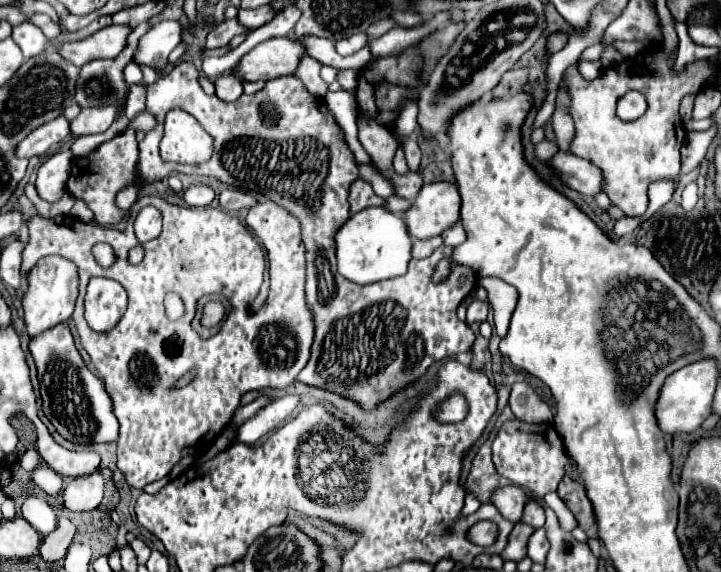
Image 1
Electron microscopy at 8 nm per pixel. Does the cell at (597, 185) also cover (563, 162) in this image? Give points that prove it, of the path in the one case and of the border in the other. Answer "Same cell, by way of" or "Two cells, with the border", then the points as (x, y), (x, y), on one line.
Same cell, by way of (583, 166)

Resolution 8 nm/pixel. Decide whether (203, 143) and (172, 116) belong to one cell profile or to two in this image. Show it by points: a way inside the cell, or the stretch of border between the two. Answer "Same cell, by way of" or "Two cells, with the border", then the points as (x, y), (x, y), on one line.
Same cell, by way of (180, 119)

